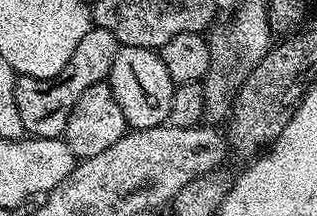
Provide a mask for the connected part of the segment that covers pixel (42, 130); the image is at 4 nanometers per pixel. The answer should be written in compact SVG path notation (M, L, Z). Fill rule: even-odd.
M91 27L84 35L84 39L80 39L76 51L72 51L72 59L68 59L64 71L49 79L19 76L16 83L16 107L20 107L23 130L31 138L61 138L66 132L68 115L72 107L76 107L76 99L80 99L80 95L84 95L88 87L109 78L119 48L112 31Z

